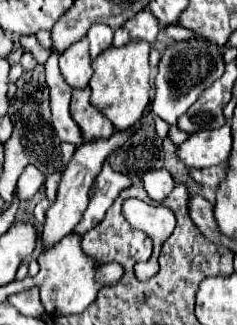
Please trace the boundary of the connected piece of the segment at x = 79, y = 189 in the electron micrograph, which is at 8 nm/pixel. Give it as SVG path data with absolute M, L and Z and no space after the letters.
M128 130L128 132L114 132L108 140L94 140L94 142L86 142L80 148L76 148L72 160L66 164L66 168L62 172L62 180L58 184L56 202L46 212L46 222L44 222L44 232L42 232L44 246L52 246L62 236L72 232L72 228L78 224L78 220L82 218L82 212L88 206L88 190L94 184L94 178L98 176L98 172L102 168L102 162L110 156L110 152L118 150L130 138L130 132L132 130Z

